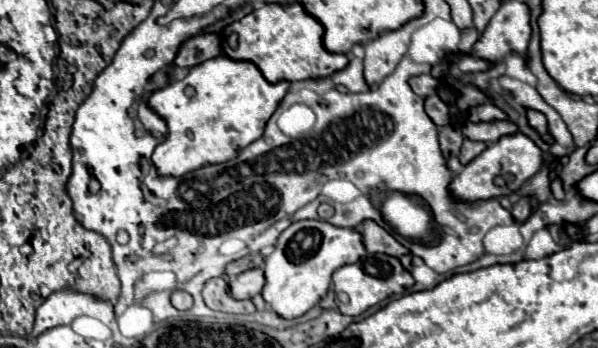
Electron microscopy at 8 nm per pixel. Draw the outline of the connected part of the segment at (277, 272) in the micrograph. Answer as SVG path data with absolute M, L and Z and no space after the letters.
M324 220L292 222L278 236L274 252L264 260L266 284L262 288L262 298L280 318L300 318L326 296L332 282L332 272L340 266L354 264L364 254L366 248L362 244L362 236L354 230L338 228Z

